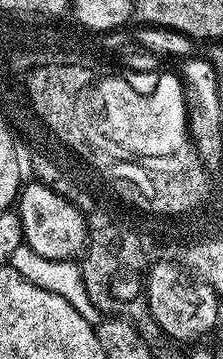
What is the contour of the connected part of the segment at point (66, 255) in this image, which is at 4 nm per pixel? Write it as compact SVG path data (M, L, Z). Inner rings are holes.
M27 182L17 197L17 213L23 227L23 239L41 258L70 260L84 251L88 242L89 225L82 212L63 196L43 184Z

